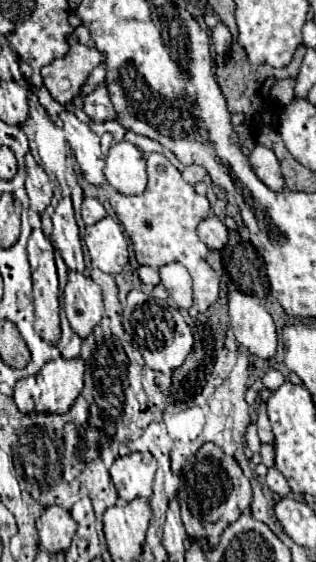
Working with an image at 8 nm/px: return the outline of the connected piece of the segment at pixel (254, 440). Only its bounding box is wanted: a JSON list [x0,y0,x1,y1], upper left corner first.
[244,424,260,452]

